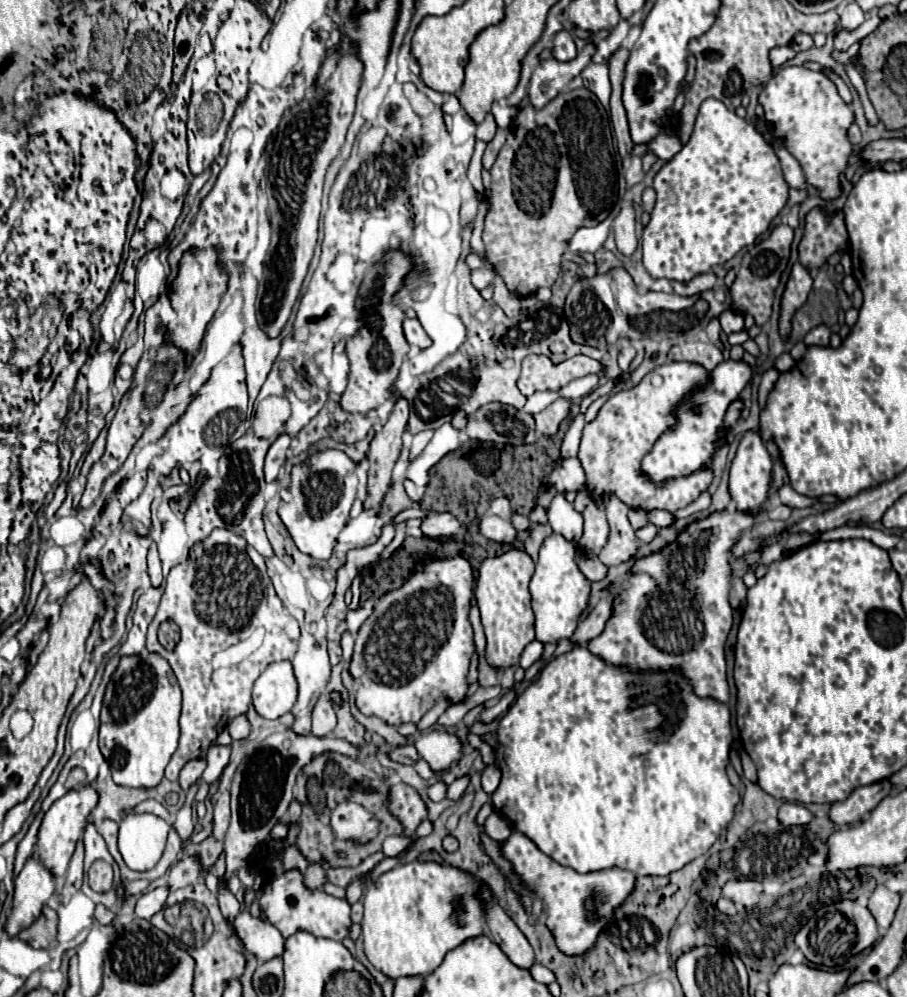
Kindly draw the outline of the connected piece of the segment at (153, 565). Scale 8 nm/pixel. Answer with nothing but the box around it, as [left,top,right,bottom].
[147,543,163,587]

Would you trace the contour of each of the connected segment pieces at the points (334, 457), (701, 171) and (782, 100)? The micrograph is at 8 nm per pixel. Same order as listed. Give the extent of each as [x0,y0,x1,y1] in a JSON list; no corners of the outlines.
[[279,451,357,561],[643,99,789,281],[759,67,855,201]]

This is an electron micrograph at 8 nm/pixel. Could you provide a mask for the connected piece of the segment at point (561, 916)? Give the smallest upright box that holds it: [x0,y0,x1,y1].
[503,833,635,953]

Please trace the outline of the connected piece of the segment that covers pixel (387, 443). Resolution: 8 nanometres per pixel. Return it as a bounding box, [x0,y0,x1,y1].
[363,399,409,515]

